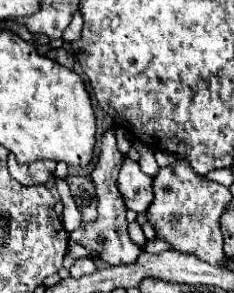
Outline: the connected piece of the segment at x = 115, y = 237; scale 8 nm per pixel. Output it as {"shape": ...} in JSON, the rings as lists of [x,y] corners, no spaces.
{"shape":[[[106,131],[102,137],[102,149],[98,155],[98,163],[94,165],[92,173],[90,173],[90,181],[94,183],[96,189],[96,199],[98,199],[98,219],[84,225],[82,231],[72,231],[68,233],[68,237],[72,237],[74,243],[86,247],[88,251],[94,251],[98,259],[102,259],[108,265],[130,265],[138,259],[138,255],[142,253],[142,247],[136,245],[130,237],[128,237],[128,221],[126,221],[126,205],[120,197],[120,191],[116,187],[116,179],[118,179],[118,171],[120,171],[120,163],[122,163],[122,153],[116,147],[116,137],[114,131]]]}

